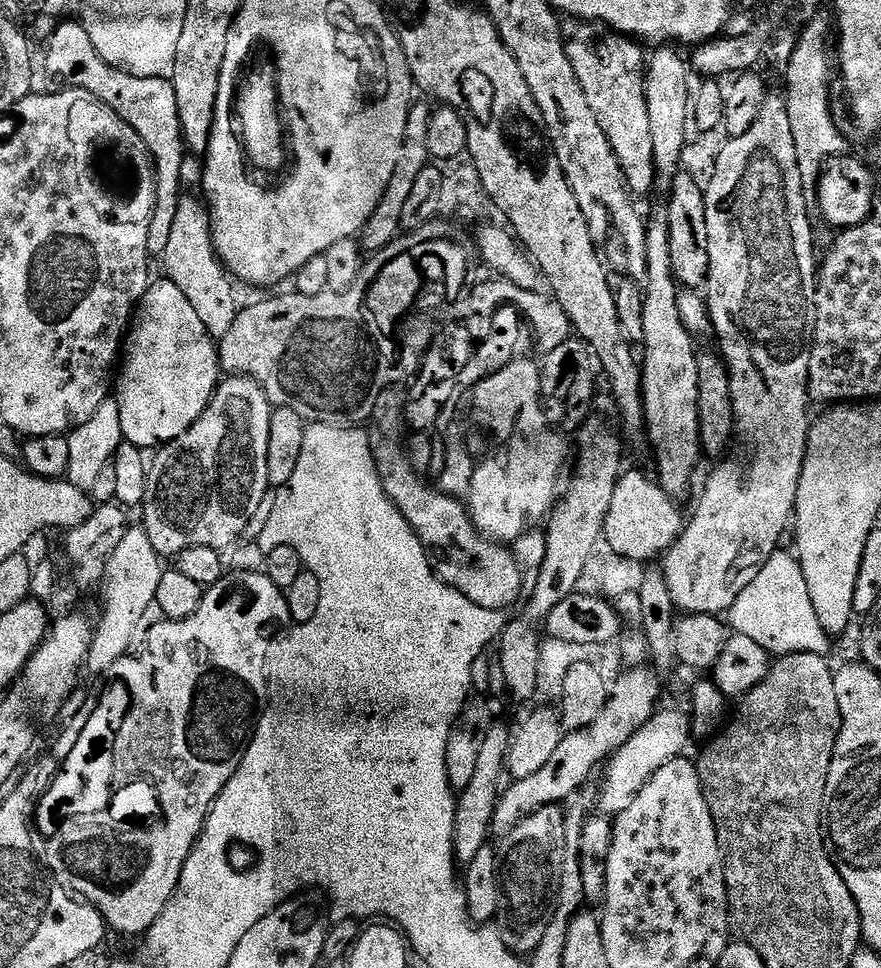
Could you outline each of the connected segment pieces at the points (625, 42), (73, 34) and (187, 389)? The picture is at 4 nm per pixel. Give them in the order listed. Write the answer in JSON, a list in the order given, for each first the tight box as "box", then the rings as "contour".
[{"box":[562,22,658,193],"contour":[[[595,22],[565,23],[562,35],[566,58],[574,66],[582,94],[586,94],[586,102],[590,102],[590,110],[594,110],[594,118],[598,118],[598,126],[602,126],[612,153],[620,160],[629,189],[633,193],[650,191],[658,173],[652,162],[650,114],[644,93],[645,49],[633,37],[622,36]]]},{"box":[44,22,186,257],"contour":[[[80,22],[57,24],[54,34],[49,36],[46,41],[46,47],[48,47],[48,53],[44,56],[44,80],[48,83],[49,89],[81,88],[94,94],[94,98],[98,98],[103,104],[110,106],[110,110],[114,110],[114,114],[118,114],[118,118],[122,118],[122,122],[130,125],[134,134],[138,134],[138,138],[142,138],[149,156],[152,157],[152,167],[156,177],[156,200],[152,207],[152,217],[149,220],[146,246],[149,257],[163,257],[166,242],[170,238],[170,226],[174,223],[176,203],[180,201],[182,195],[179,171],[186,155],[186,145],[184,136],[180,132],[180,119],[178,118],[178,98],[174,98],[174,86],[171,79],[138,78],[110,66],[100,57],[98,50],[94,50],[94,42],[90,42],[90,34],[86,34],[84,25]]]},{"box":[114,278,222,450],"contour":[[[167,278],[153,279],[140,303],[134,309],[130,327],[122,345],[122,363],[114,380],[114,398],[122,414],[122,434],[125,441],[141,450],[155,450],[174,438],[186,434],[206,410],[222,379],[220,354],[214,337],[202,326],[202,318],[190,306],[186,294]]]}]

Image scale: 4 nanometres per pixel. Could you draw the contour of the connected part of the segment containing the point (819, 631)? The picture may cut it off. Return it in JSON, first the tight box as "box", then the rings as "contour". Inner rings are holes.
{"box":[730,550,830,657],"contour":[[[778,550],[766,566],[738,594],[730,609],[730,628],[737,636],[745,636],[758,646],[762,646],[773,657],[789,656],[795,652],[809,652],[827,657],[830,637],[822,622],[818,622],[818,614],[814,610],[814,602],[810,602],[810,590],[806,590],[806,578],[802,574],[799,559],[791,551]]]}

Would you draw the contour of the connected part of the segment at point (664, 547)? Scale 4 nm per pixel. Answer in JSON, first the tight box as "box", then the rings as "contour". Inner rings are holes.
{"box":[603,471,686,562],"contour":[[[625,471],[614,486],[614,498],[604,523],[603,543],[617,556],[641,562],[655,561],[652,559],[667,552],[686,527],[686,516],[676,504],[679,503],[655,479],[650,480],[640,472]]]}

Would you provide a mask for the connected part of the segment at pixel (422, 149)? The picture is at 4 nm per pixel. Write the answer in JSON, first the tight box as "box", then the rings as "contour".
{"box":[362,102,434,253],"contour":[[[416,102],[408,110],[404,147],[400,149],[400,163],[396,165],[394,174],[390,178],[390,184],[386,186],[386,190],[382,194],[382,202],[378,202],[378,206],[362,231],[362,238],[364,238],[362,244],[369,253],[379,252],[381,248],[386,247],[392,240],[401,235],[400,223],[402,222],[402,210],[406,207],[406,198],[410,198],[410,189],[414,186],[418,174],[422,174],[422,170],[429,167],[428,131],[430,130],[434,108],[431,103],[428,104]]]}

